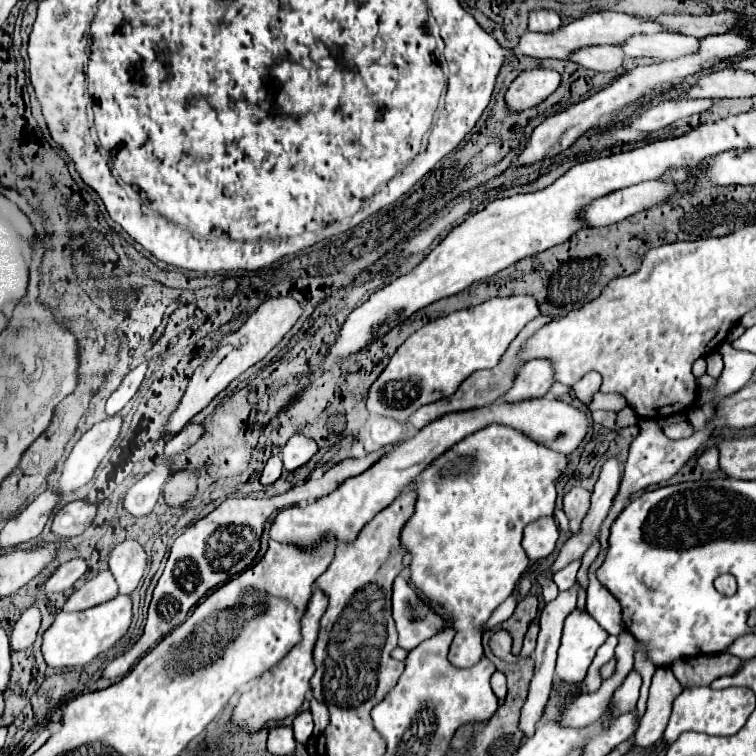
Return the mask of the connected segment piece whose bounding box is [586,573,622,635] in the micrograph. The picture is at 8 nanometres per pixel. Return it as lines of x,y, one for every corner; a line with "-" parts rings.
592,573
588,585
588,613
610,633
618,635
622,631
622,609
620,603
612,597
612,593
596,579

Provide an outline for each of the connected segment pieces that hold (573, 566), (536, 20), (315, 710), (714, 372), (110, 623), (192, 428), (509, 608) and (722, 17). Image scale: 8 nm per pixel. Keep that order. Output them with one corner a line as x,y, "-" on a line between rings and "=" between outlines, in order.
580,559
574,561
574,563
570,563
568,567
564,567
562,571
556,573
554,583
558,585
560,591
566,591
566,589
570,589
570,587
576,583
576,573
578,573
578,569
580,569
=
532,11
530,13
530,31
536,33
552,33
562,25
560,17
554,11
=
312,697
310,699
310,713
314,717
314,735
312,737
318,737
324,731
324,727
328,725
328,719
330,719
328,707
324,707
324,703
320,703
=
716,351
716,353
710,353
710,355
706,357
706,373
716,379
716,377
720,377
722,369
724,369
724,365
722,365
722,355
720,355
718,351
=
116,595
114,599
96,605
80,613
60,611
54,623
44,633
42,655
50,667
82,667
90,663
98,653
110,649
118,639
122,639
132,623
132,599
128,595
=
188,423
176,437
172,437
168,443
166,443
166,455
172,457
184,449
188,449
190,445
194,445
204,433
204,425
198,425
198,423
=
510,595
510,597
508,597
508,599
506,599
506,601
492,613
492,617
488,619
488,623
484,623
484,631
488,631
488,629
500,625
502,621
506,621
506,619
514,613
516,603
518,603
518,597
516,597
516,595
=
722,11
722,13
712,13
712,15
660,15
658,23
672,25
676,29
682,29
688,35
694,35
698,39
716,35
716,33
728,33
736,23
742,19
740,13
736,11

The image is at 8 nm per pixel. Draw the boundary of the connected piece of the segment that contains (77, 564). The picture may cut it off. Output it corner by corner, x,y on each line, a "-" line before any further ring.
70,559
68,563
60,565
56,569
56,573
46,581
44,591
52,593
52,591
66,591
70,587
74,587
74,583
88,571
88,563
84,559

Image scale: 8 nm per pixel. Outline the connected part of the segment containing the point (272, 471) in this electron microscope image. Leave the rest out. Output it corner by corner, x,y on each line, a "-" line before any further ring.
270,457
264,471
262,471
262,477
260,477
260,483
262,485
270,485
274,483
278,477
282,475
282,459
280,457

